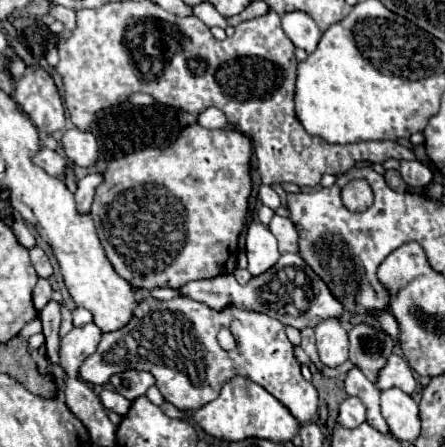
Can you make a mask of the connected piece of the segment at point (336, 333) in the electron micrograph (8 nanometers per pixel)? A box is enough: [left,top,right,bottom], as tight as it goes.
[315,319,347,367]

